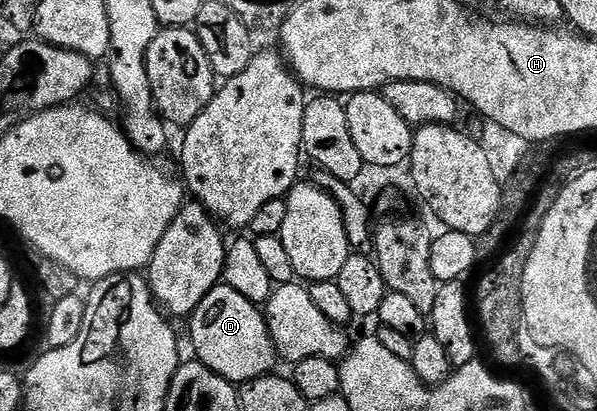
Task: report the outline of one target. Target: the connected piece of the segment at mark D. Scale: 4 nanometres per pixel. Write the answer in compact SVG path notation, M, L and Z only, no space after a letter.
M221 284L211 290L198 304L198 308L190 316L192 322L192 346L196 349L195 357L206 368L218 372L218 376L228 379L233 384L252 382L255 378L271 375L278 363L278 355L274 348L274 340L268 335L268 324L261 307L236 292L234 288Z

